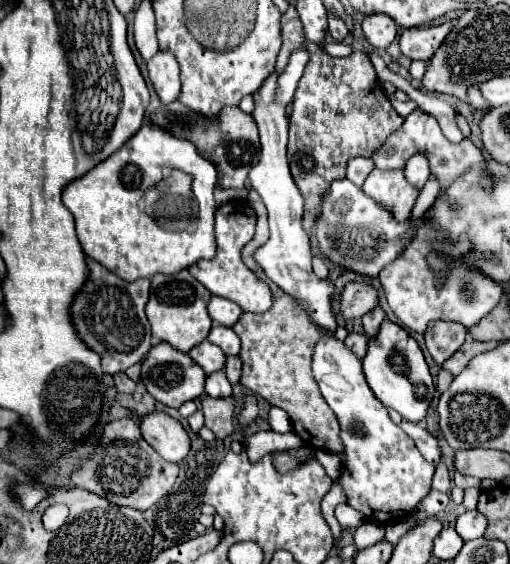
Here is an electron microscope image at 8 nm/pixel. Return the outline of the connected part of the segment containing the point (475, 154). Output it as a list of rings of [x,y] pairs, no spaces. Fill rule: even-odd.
[[[419,108],[405,118],[403,126],[401,126],[399,130],[395,130],[395,132],[385,140],[385,144],[383,144],[379,150],[373,152],[371,160],[375,162],[375,166],[377,166],[379,170],[393,170],[393,168],[403,168],[405,162],[407,162],[413,154],[417,154],[417,152],[421,152],[421,154],[425,154],[425,156],[429,158],[431,174],[437,176],[437,180],[439,180],[439,184],[441,184],[443,190],[445,190],[459,174],[463,174],[471,164],[479,164],[479,162],[485,160],[485,156],[481,154],[481,150],[479,150],[469,138],[465,138],[465,140],[459,142],[459,144],[451,144],[451,142],[441,134],[437,120],[435,120],[431,114],[427,114],[427,112],[419,110]]]

